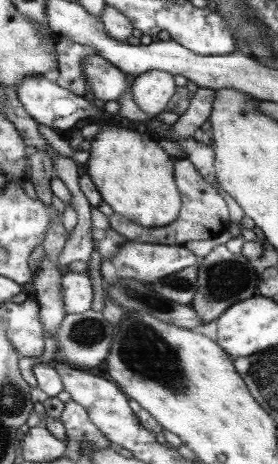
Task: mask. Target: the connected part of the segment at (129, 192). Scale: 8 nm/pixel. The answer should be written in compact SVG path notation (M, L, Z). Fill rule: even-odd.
M106 124L92 141L88 173L116 213L143 227L158 228L174 224L182 210L182 195L173 179L171 157L141 131Z

